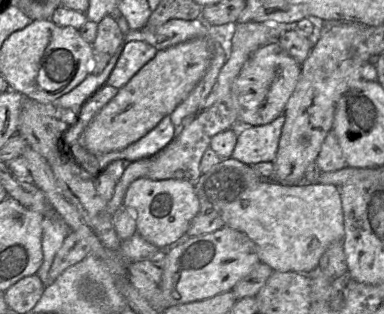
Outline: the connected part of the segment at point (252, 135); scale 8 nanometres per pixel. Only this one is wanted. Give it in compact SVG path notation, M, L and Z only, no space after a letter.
M284 113L269 124L261 126L236 123L231 129L238 131L232 158L248 165L273 162L285 123Z

